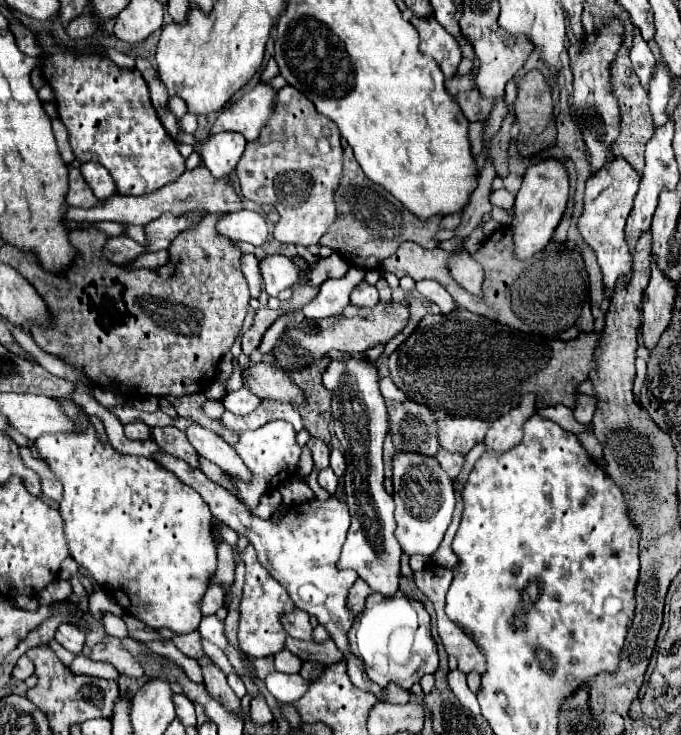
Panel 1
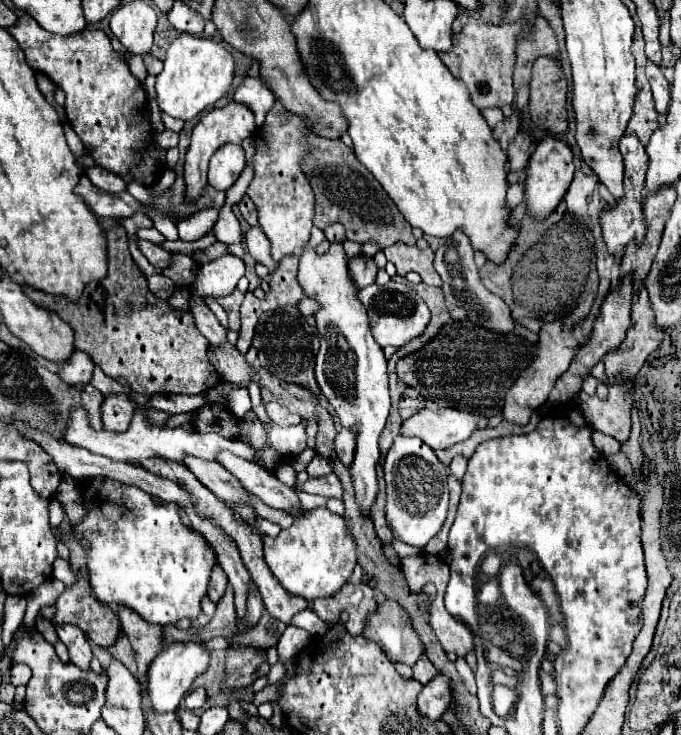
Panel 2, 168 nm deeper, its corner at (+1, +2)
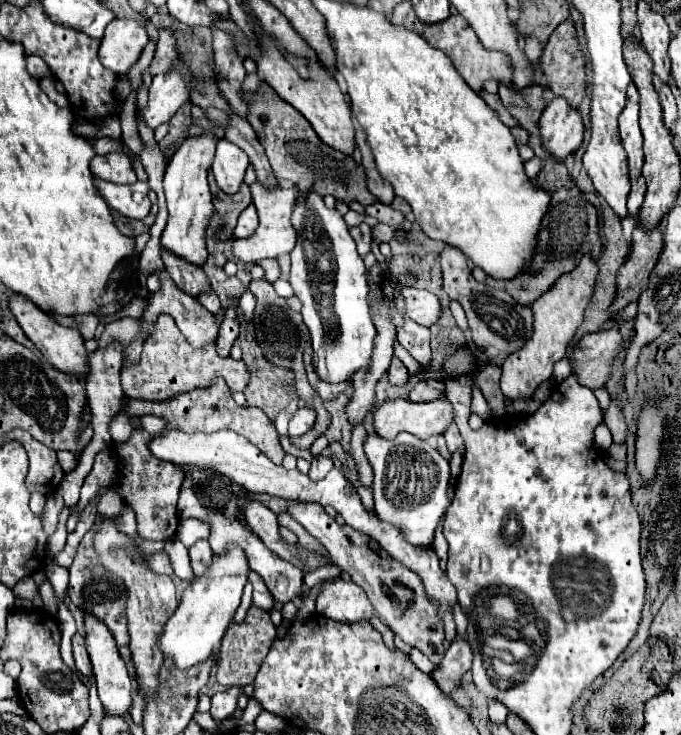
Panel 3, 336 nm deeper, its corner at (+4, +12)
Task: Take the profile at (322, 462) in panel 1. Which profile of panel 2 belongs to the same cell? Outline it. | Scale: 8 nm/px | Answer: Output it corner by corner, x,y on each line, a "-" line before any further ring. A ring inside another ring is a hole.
315,456
313,462
307,466
307,474
313,476
313,478
319,478
319,476
325,476
325,474
331,474
331,464
323,458
323,456

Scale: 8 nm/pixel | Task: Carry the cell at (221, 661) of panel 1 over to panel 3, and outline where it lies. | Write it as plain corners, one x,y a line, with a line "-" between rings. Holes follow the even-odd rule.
104,520
100,534
96,534
96,538
94,538
94,548
100,556
102,566
108,568
110,572
114,572
116,576
120,576
128,590
128,602
126,602
126,618
128,618
128,632
130,632
128,646
132,652
140,690
148,698
148,696
158,694
158,684
160,684
158,674
164,664
162,656
158,656
158,646
156,646
158,632
162,632
162,624
178,608
178,600
176,600
176,590
174,590
174,582
170,576
154,576
154,572
150,572
148,568
142,568
142,564
132,564
134,560
122,560
122,556
118,556
118,560
114,560
114,556
106,556
106,552
110,552
110,544
118,544
118,540
122,540
122,536
124,534
118,532
110,520

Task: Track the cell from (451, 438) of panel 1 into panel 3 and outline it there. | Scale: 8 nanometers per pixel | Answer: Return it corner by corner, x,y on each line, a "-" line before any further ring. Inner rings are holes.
390,400
376,408
374,428
382,438
394,438
398,432
410,432
420,440
444,434
454,422
454,408
448,400
414,404
408,400

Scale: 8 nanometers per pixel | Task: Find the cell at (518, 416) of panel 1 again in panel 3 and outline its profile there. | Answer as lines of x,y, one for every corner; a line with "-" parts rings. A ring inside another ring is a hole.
584,256
578,268
570,272
570,276
562,276
562,280
558,280
558,284
554,284
554,288
546,292
546,296
540,296
532,304
532,312
534,312
532,336
530,340
526,340
526,344
520,350
512,352
502,364
500,386
502,386
502,394
508,400
528,400
542,382
550,380
554,364
566,356
566,348
572,342
578,326
582,324
584,308
590,302
596,274
598,268
594,260
590,256

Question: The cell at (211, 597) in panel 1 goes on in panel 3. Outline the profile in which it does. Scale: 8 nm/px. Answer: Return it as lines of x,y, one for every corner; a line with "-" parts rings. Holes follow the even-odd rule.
200,540
190,548
190,562
192,562
192,568
194,568
196,576
206,574
206,570
212,564
212,556
214,556
214,552
212,552
208,540

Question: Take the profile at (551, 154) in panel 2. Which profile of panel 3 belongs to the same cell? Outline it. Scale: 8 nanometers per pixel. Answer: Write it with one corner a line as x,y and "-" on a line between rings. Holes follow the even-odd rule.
554,98
540,116
542,146
556,162
564,162
572,154
584,136
584,124
580,114
566,104
566,100

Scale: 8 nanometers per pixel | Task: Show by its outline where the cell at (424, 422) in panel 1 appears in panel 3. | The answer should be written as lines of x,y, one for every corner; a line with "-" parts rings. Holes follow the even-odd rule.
418,382
418,384
410,390
410,394
408,394
408,400
410,400
410,402
432,402
432,400
436,400
436,398
440,398
438,390
430,388
426,382

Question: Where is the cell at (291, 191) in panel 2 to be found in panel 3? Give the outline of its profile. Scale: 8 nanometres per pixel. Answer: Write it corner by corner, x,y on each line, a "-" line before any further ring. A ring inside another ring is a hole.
256,180
250,184
250,192
252,192
254,202
256,202
260,224
258,224
258,230
254,232
254,236
248,238
248,242
238,242
238,240
234,242
234,256
242,262
258,262
262,258
277,258
281,268
281,278
287,280
290,276
289,254
296,246
296,230
292,226
296,190
294,188
284,190
280,184
276,184
276,188
274,186
266,188
266,184

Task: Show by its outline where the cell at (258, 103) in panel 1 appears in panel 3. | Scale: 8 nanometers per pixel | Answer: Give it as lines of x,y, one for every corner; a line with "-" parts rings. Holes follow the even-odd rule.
193,105
191,114
196,120
204,118
210,122
210,130
202,128
200,136
188,136
184,140
184,144
176,150
176,154
170,158
166,174
164,174
164,194
166,194
166,204
168,204
168,224
162,232
162,246
182,258
186,258
192,264
202,266
208,258
208,250
206,250
206,242
204,242
204,234
206,234
206,226
210,222
212,216
212,194
208,188
208,168
212,166
212,158
214,158
214,150
216,150
216,142
220,138
224,138
224,130
230,126
230,116
216,108
210,106
206,110
202,110
200,106

